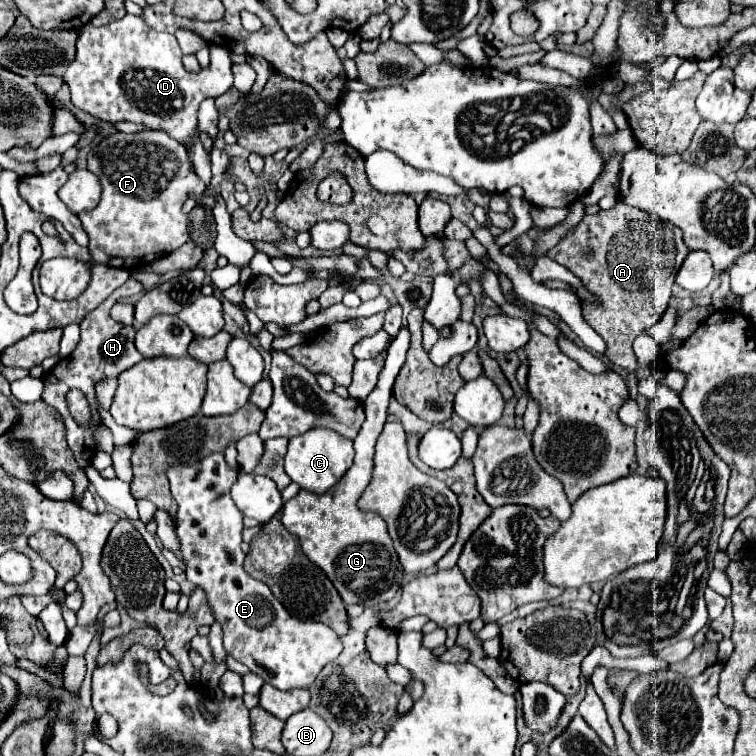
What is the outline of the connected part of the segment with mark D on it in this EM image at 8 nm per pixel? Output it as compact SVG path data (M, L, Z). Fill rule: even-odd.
M125 15L123 19L101 27L93 27L91 23L87 23L77 39L75 59L67 67L63 81L71 89L71 103L101 121L131 121L149 129L161 129L185 147L191 141L195 172L206 185L203 194L216 199L213 215L219 235L215 241L215 249L219 251L219 255L225 255L231 263L237 263L237 267L245 269L255 255L255 249L251 243L239 239L233 233L225 201L220 193L211 189L211 158L197 135L197 111L201 101L207 97L217 99L233 89L229 49L213 47L211 65L201 69L199 73L189 73L181 63L181 55L183 53L177 45L175 35L149 29L141 21L141 17Z

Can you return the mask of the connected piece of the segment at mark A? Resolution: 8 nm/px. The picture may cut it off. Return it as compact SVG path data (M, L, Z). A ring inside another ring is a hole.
M621 201L609 211L585 215L567 239L547 253L547 257L577 275L585 289L597 297L597 303L583 305L583 319L603 337L607 345L603 355L627 371L637 369L637 357L631 347L635 337L665 313L675 275L687 255L689 247L683 243L679 227L657 221Z

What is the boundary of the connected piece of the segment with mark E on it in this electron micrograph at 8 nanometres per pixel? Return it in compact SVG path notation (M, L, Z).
M213 453L205 457L199 463L193 465L173 465L167 471L169 483L171 483L171 493L175 501L179 503L177 511L177 535L181 541L181 553L185 557L185 573L191 583L197 587L205 589L209 605L215 613L215 621L223 625L225 633L225 651L227 655L235 657L243 665L247 665L253 673L263 677L265 683L281 689L281 691L291 691L297 687L309 687L315 677L321 673L321 669L331 663L333 659L339 657L343 651L339 635L317 621L301 621L293 617L291 613L285 611L285 607L275 599L271 589L253 579L249 573L243 569L245 553L241 551L241 531L243 531L243 515L233 503L229 489L235 483L239 471L231 469L225 463L223 453Z

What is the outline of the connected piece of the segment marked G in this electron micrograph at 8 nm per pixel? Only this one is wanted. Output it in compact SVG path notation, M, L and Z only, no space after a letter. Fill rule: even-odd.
M401 327L399 335L389 347L387 361L375 391L363 401L367 417L359 435L353 439L355 461L351 469L337 481L335 487L331 487L331 495L329 491L317 495L301 489L291 501L285 503L285 511L281 515L285 529L299 537L301 549L307 555L307 559L325 571L325 575L331 579L331 583L335 585L345 603L379 605L391 601L401 589L403 567L393 549L391 537L387 535L387 525L375 513L363 513L357 507L357 499L361 497L373 475L373 447L385 425L393 379L397 377L401 365L405 363L407 347L409 347L409 329Z

